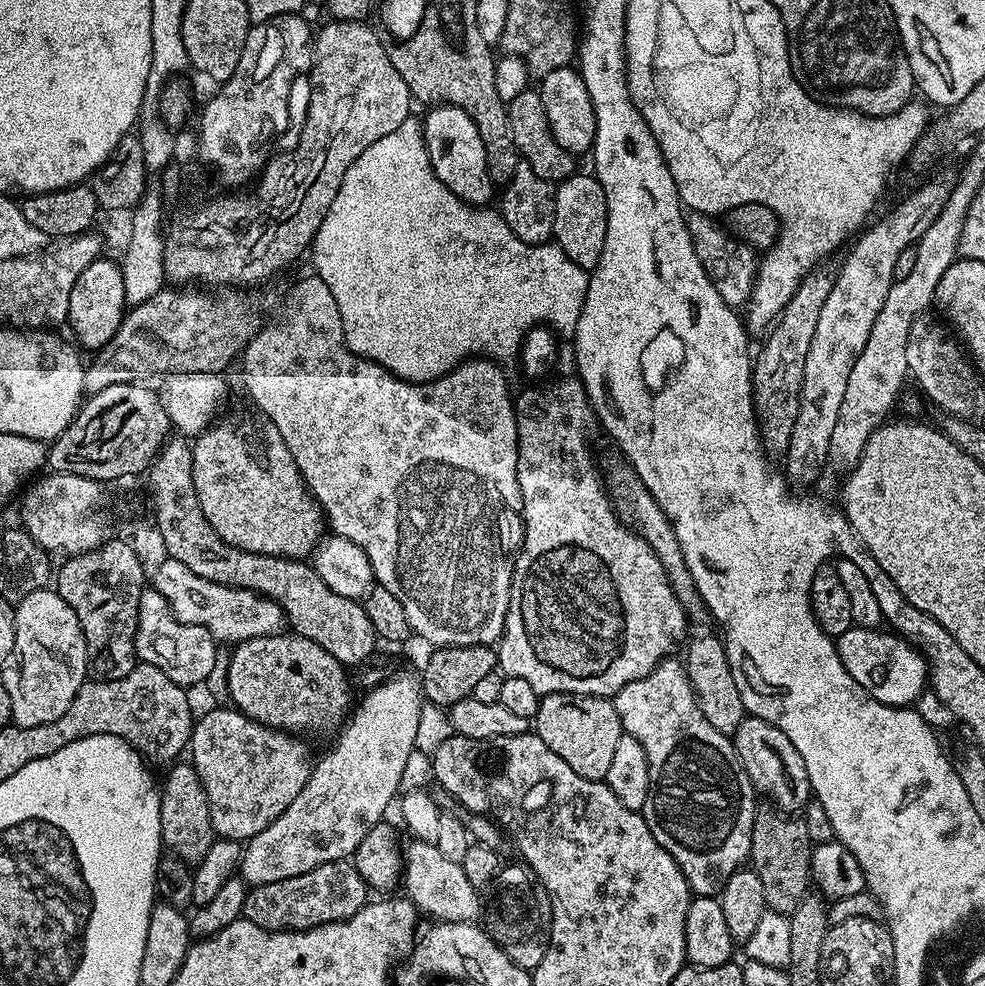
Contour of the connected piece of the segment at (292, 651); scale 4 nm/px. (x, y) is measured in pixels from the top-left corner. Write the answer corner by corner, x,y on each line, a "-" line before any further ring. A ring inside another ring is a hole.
277,634
250,638
231,649
232,657
227,657
228,663
228,693
227,699
239,711
260,724
269,724
281,732
305,734
304,732
332,732
345,723
350,709
353,707
352,688
348,685
345,665
334,658
318,642
305,636
295,634

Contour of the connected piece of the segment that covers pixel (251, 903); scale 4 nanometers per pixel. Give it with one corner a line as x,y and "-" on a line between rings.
335,860
314,870
306,870
306,874
282,878
282,882
249,887
242,916
267,932
302,932
305,928
317,928
319,924
350,918
369,900
370,889
358,874
355,863

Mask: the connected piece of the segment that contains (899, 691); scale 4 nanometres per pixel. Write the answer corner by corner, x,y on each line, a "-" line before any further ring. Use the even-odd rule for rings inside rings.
853,626
841,636
835,637
838,658
846,666
846,674
862,686
878,702
892,708
907,708
915,705
920,693
929,683
929,663
919,647
892,630
880,632
879,627

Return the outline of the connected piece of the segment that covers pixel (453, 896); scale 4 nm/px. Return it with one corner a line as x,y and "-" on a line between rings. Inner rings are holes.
412,840
405,845
402,852
402,888
405,888
405,897
417,907
421,913
428,913
437,921
443,923
473,923
482,914
482,898
479,891
470,885
466,872
460,864
442,855
436,845
424,843
421,840

